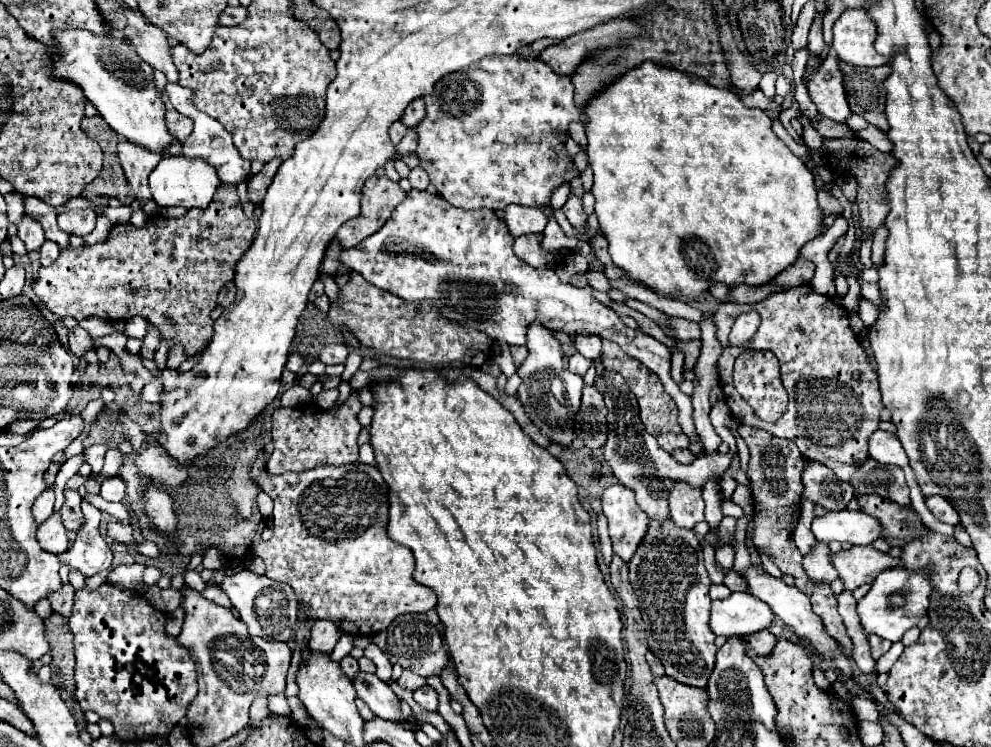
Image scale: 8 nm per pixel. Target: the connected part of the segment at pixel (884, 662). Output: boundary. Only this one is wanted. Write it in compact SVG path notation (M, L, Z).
M901 641L892 644L892 647L877 660L878 674L881 672L888 672L893 664L898 660L899 656L904 651L905 646Z

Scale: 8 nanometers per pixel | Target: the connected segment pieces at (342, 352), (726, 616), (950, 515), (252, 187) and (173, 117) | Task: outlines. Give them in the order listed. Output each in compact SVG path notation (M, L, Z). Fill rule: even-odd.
M329 344L319 352L319 360L323 364L345 364L349 348L345 344Z
M733 592L729 598L713 602L709 624L715 636L731 638L769 628L773 618L773 610L765 602L759 602L759 598L745 592Z
M931 496L925 500L927 502L927 508L931 510L931 514L945 522L945 524L959 524L959 514L957 510L943 498L943 496Z
M279 158L267 162L267 164L263 166L263 170L261 170L257 176L251 178L251 182L249 182L249 186L247 186L247 194L249 194L249 200L251 200L251 202L255 202L255 204L261 204L261 202L263 202L265 192L267 192L269 184L271 184L275 172L277 172L277 166L279 166L281 162L283 162L283 160L279 160Z
M167 110L165 114L165 124L167 124L167 130L171 136L175 136L179 142L185 142L193 130L191 126L191 120L183 114L179 114L177 110Z

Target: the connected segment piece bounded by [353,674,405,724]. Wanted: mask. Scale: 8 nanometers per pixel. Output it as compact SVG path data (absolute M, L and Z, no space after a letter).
M359 674L357 680L353 682L357 696L373 710L375 716L389 720L389 722L405 722L401 714L401 704L395 692L379 680L375 674Z

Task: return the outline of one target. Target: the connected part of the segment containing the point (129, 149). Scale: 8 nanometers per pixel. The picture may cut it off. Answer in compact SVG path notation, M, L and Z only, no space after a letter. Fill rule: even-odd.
M129 140L119 142L117 154L119 154L121 166L125 170L125 176L129 180L129 186L137 194L137 200L131 204L131 208L141 210L141 204L151 200L151 190L149 190L147 178L149 178L151 170L155 170L155 164L159 164L161 156L165 156L165 154L141 148Z

